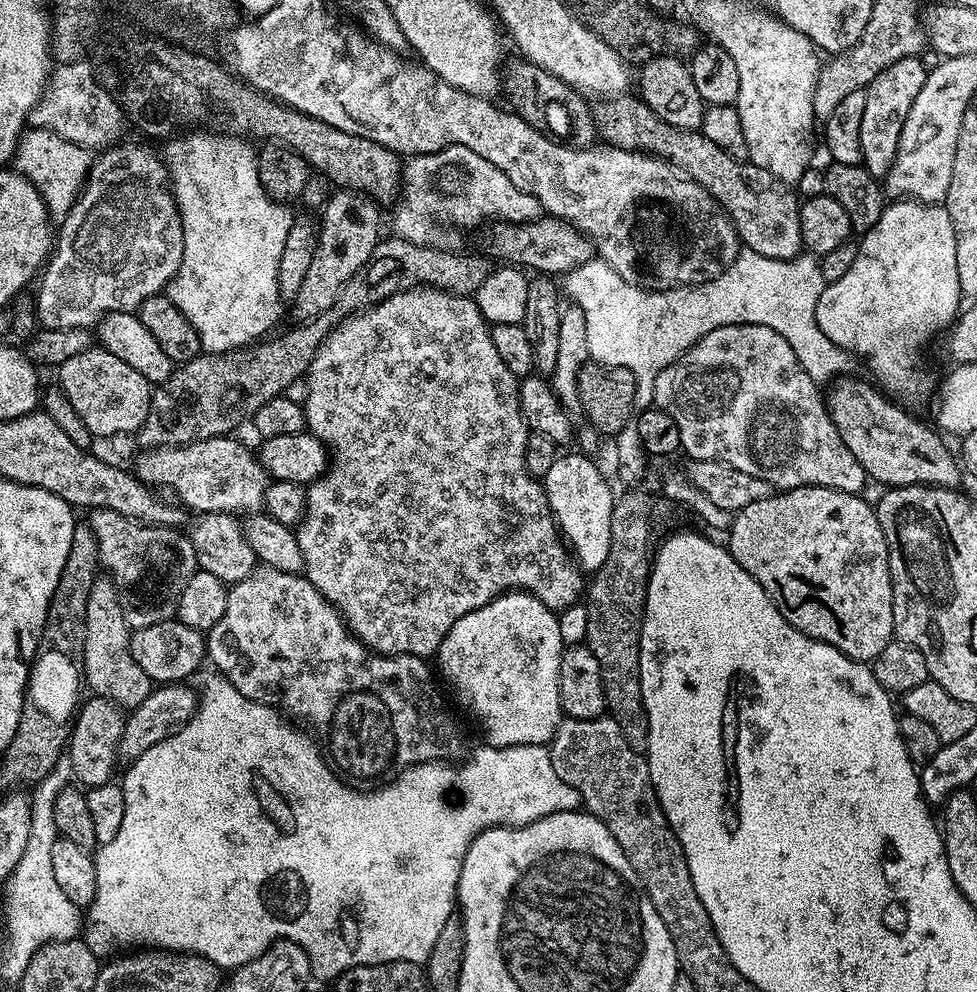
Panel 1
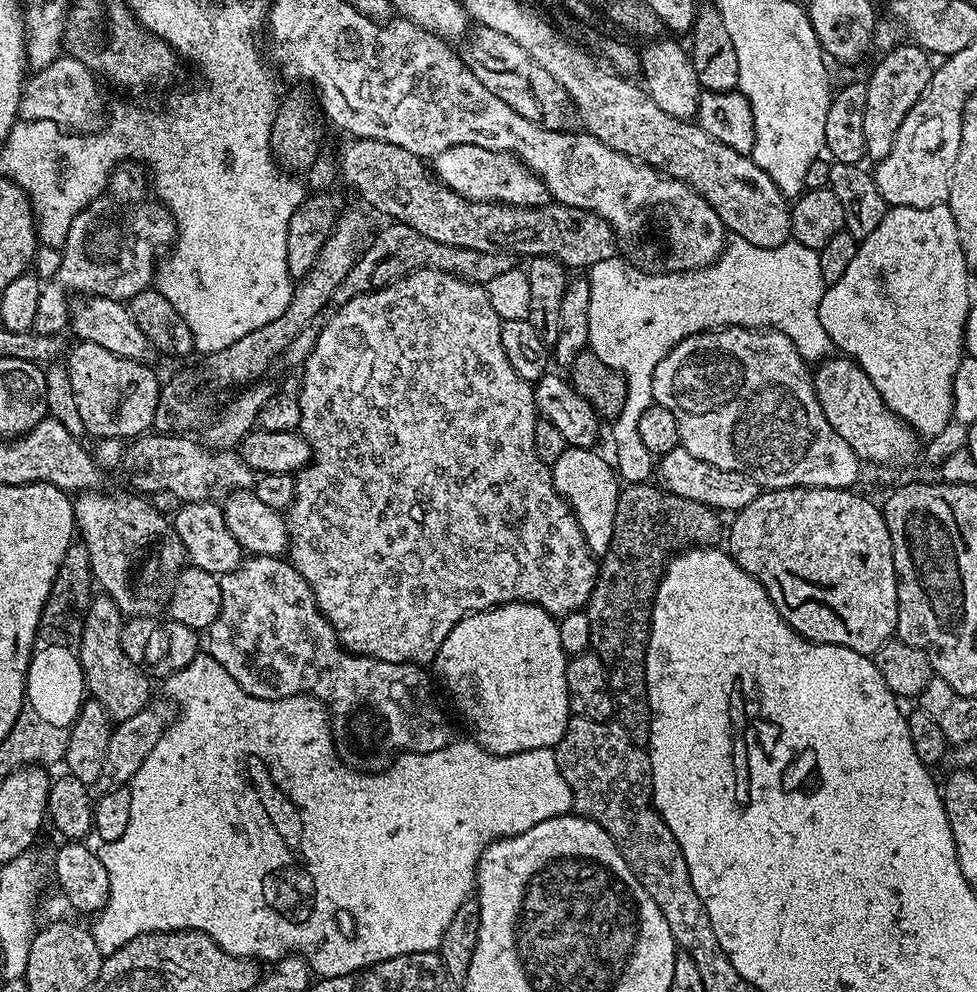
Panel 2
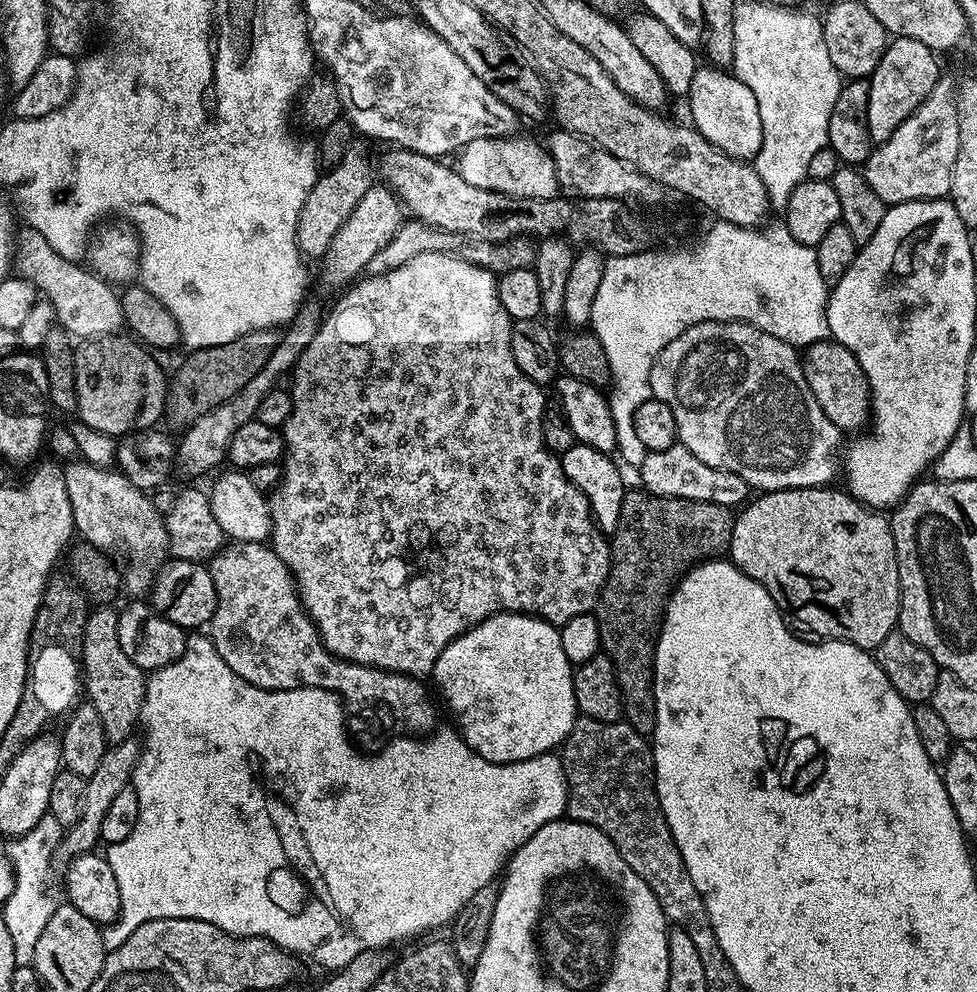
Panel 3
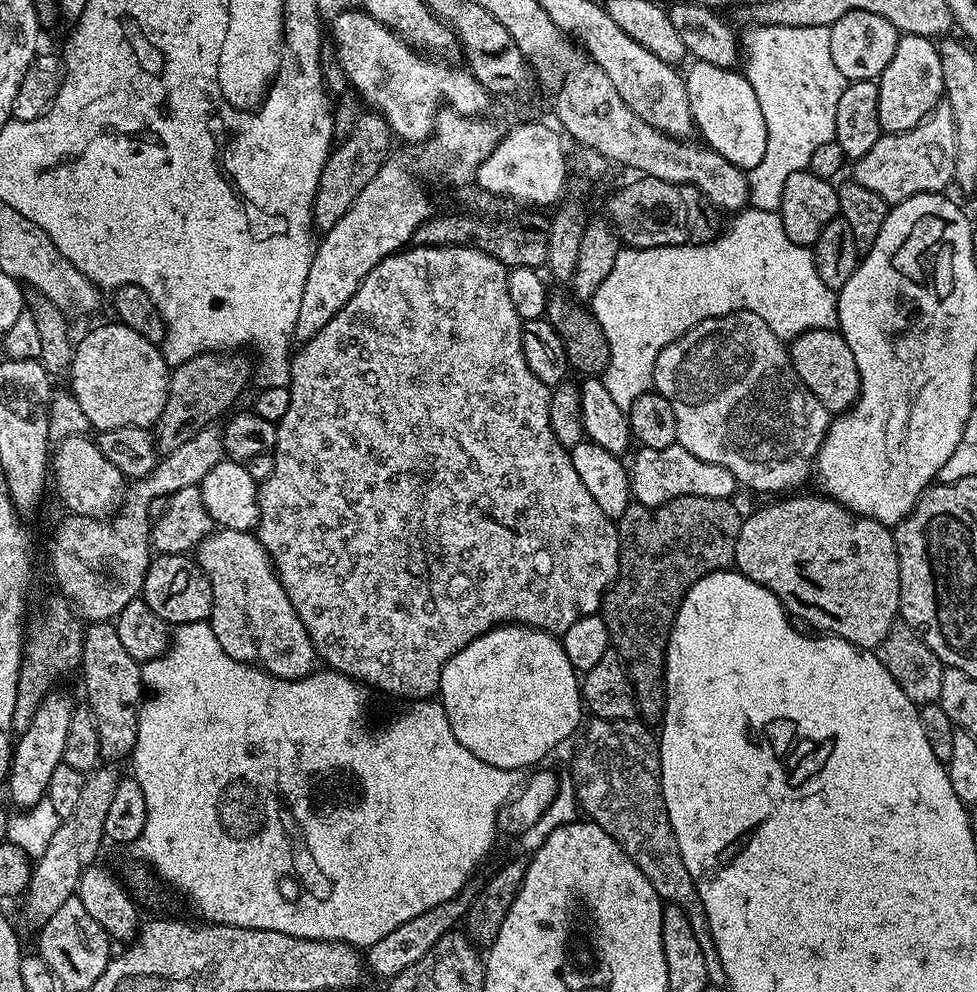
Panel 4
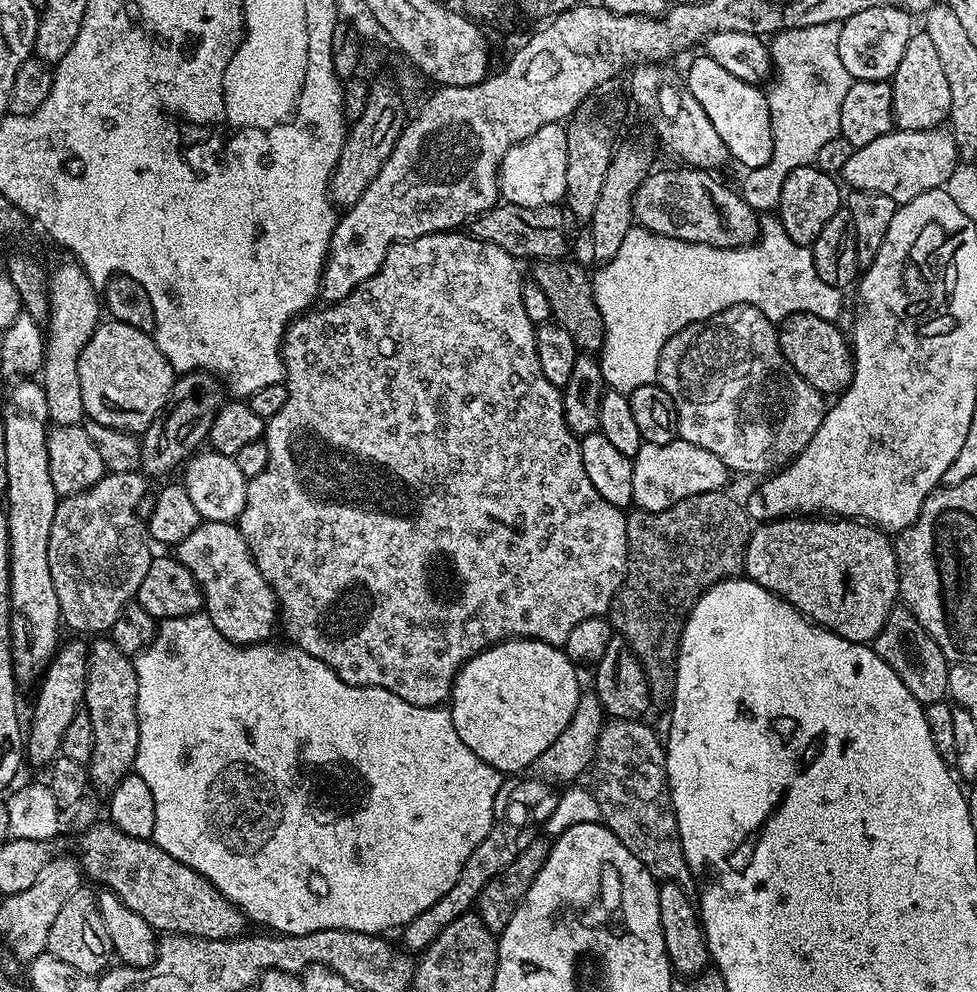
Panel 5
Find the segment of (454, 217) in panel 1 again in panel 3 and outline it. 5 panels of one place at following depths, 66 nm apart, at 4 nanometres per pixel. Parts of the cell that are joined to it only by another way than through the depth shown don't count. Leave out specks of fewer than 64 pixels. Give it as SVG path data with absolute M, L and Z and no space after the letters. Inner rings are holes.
M521 134L499 136L493 140L475 140L464 145L459 153L460 176L470 186L494 190L507 196L521 196L524 200L551 200L557 195L556 167L543 143L535 144Z

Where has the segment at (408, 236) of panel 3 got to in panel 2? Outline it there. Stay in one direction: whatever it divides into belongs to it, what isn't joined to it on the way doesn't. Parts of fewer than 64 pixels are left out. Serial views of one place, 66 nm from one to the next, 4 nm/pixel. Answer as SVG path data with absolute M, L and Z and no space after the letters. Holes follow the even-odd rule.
M392 222L389 225L389 228L384 228L377 236L375 233L371 237L368 247L356 257L356 265L352 267L350 274L346 274L338 290L334 290L334 301L337 305L344 304L363 292L377 292L380 288L393 284L395 280L402 280L411 272L417 272L419 268L437 268L460 276L471 284L487 286L490 278L498 278L498 274L503 274L514 266L513 257L506 252L483 252L446 246L442 242L434 242L434 238L418 234L418 230L405 224Z

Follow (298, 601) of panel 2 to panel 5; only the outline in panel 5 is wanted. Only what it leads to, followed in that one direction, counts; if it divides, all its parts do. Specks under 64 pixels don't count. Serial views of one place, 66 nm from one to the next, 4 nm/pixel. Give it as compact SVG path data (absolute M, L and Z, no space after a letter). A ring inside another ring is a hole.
M206 520L201 522L196 529L191 531L182 542L175 545L174 555L190 574L198 582L201 592L204 594L203 607L210 622L226 637L235 644L262 644L273 639L272 631L278 628L278 605L274 590L262 578L262 570L254 562L250 554L250 546L246 546L246 538L242 538L239 527L232 522L214 522Z

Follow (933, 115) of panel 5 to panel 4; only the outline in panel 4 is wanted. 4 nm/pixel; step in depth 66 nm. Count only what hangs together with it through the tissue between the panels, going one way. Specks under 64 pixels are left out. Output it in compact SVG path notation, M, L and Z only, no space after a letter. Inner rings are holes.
M901 35L890 64L878 78L878 122L881 133L905 132L925 120L944 94L942 58L935 39Z

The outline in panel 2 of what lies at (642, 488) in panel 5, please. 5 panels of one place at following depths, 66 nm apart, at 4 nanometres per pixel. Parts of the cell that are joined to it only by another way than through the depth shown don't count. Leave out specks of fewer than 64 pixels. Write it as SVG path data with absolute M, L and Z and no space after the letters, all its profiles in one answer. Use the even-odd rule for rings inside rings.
M681 447L659 457L658 472L659 468L661 480L659 483L664 491L673 492L675 496L682 498L690 498L694 502L702 502L721 513L735 514L742 511L746 506L750 506L750 502L754 502L754 498L758 498L762 491L760 484L754 482L750 474L710 466L710 462L702 462L702 458L694 458L690 450Z

